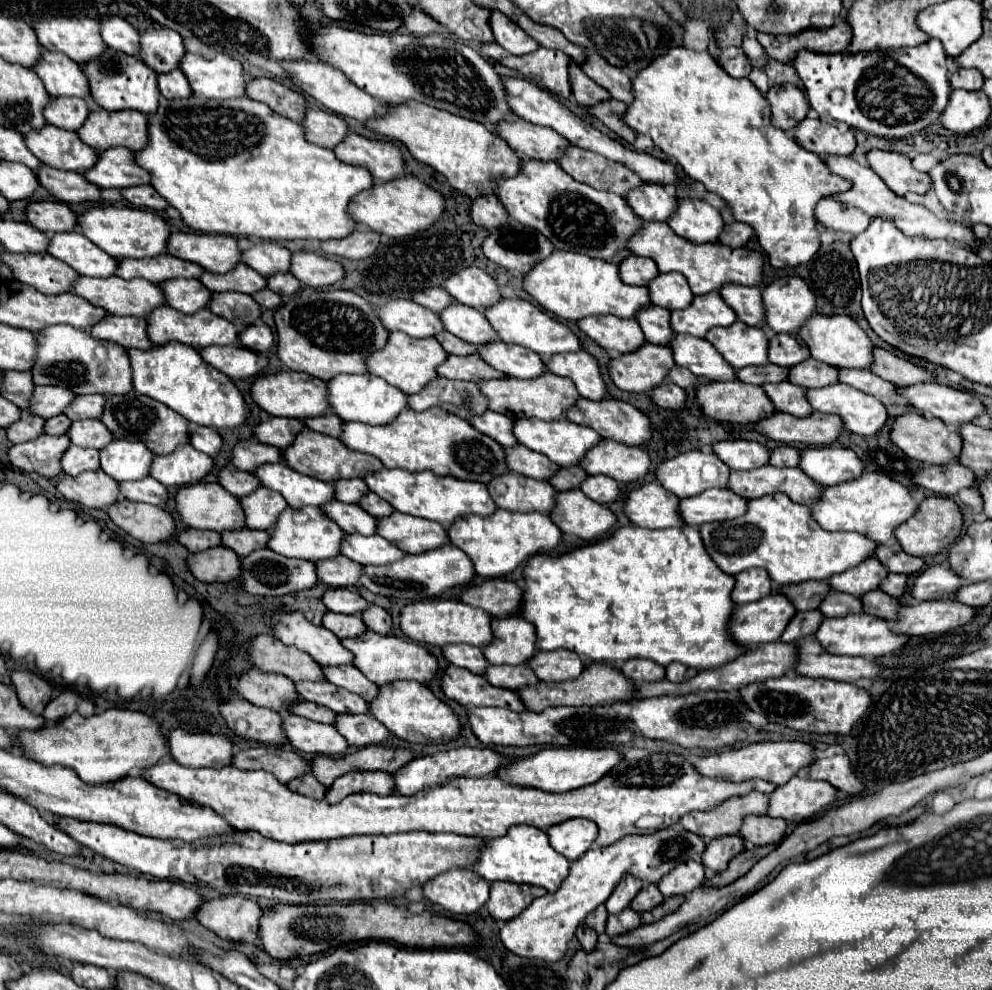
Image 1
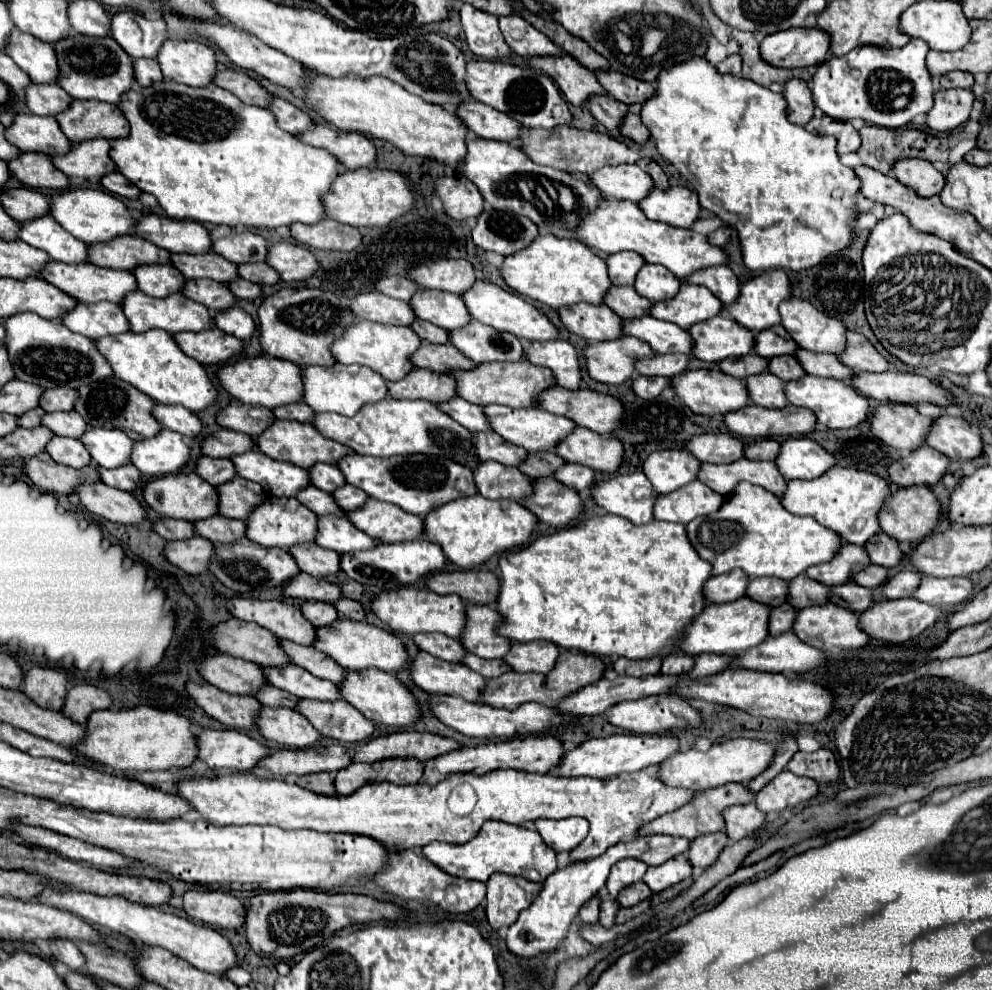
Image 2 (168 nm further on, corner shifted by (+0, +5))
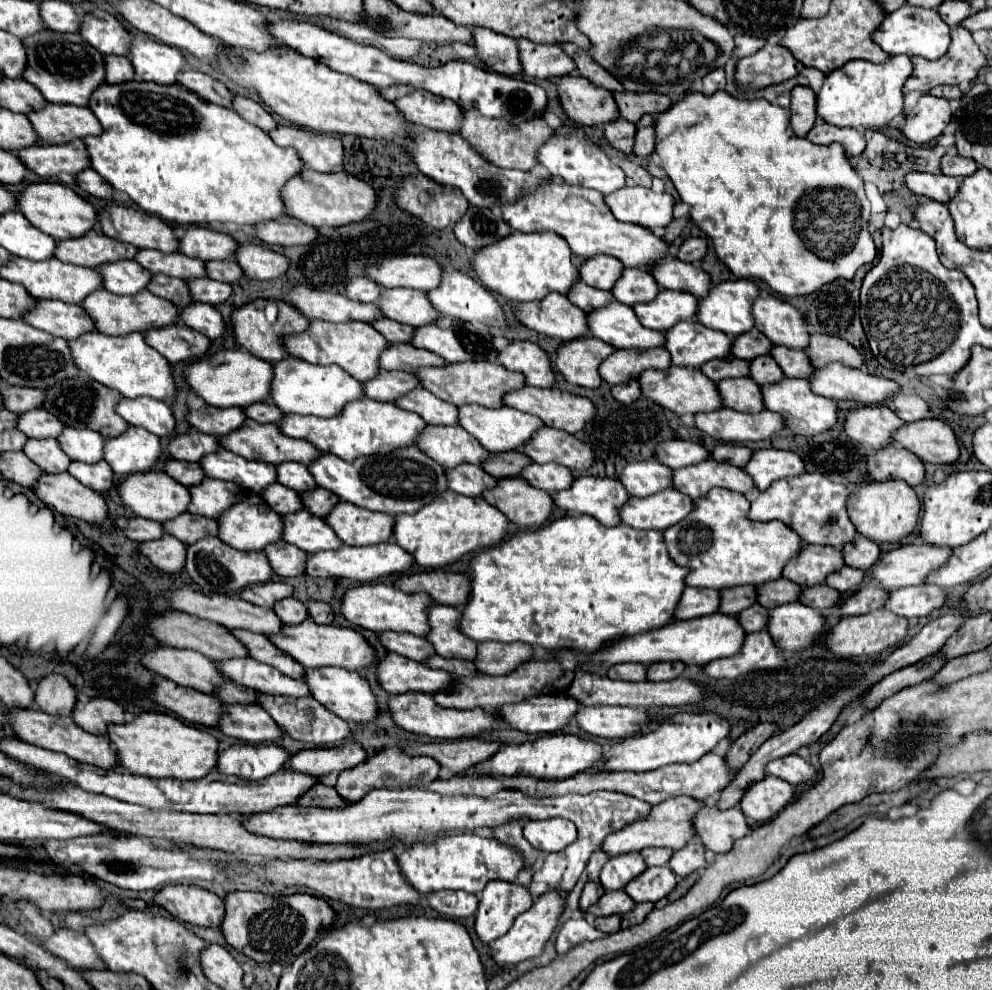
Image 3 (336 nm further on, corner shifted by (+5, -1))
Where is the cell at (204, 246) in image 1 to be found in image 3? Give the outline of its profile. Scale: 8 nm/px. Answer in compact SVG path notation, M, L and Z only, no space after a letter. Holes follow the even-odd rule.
M110 206L100 212L100 226L106 236L128 242L140 250L152 248L164 254L178 252L176 248L180 240L176 238L174 230L158 216L134 208Z

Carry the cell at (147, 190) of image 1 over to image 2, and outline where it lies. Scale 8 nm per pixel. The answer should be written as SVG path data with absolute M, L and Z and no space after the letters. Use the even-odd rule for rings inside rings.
M113 172L113 174L105 174L101 178L101 184L105 190L109 190L111 194L117 194L117 196L123 196L123 198L137 198L139 192L137 192L137 186L133 186L131 182L127 182L123 178L123 174L119 172Z

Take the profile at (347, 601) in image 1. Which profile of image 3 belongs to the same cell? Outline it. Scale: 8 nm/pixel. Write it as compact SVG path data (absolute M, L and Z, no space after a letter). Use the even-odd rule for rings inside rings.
M268 582L268 584L256 584L256 588L244 588L240 598L264 606L264 608L274 608L278 600L292 598L294 596L294 586L286 582Z

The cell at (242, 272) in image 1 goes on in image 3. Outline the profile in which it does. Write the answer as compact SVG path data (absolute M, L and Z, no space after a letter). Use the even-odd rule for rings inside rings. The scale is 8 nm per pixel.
M140 250L136 256L136 262L148 268L152 274L166 274L174 278L206 278L206 264L202 260L184 256L180 252L174 254L162 254L158 250Z

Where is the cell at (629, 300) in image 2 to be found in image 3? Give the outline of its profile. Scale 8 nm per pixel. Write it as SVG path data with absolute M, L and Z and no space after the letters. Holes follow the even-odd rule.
M584 282L576 284L576 288L572 288L572 296L568 296L572 304L578 304L578 308L582 308L584 312L594 312L598 308L604 308L608 304L612 304L614 296L608 290L598 290L592 288Z

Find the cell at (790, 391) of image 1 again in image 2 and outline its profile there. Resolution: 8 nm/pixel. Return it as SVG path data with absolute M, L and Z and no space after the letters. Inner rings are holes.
M765 372L745 378L745 386L753 404L763 408L783 408L787 406L787 398L783 392L783 380Z

